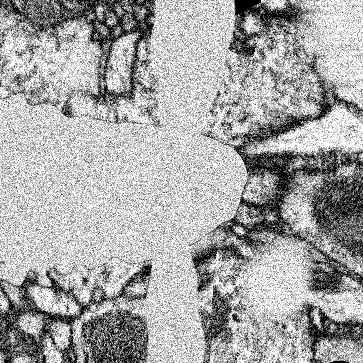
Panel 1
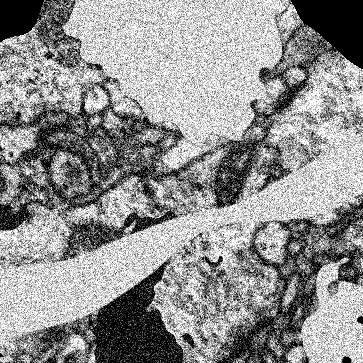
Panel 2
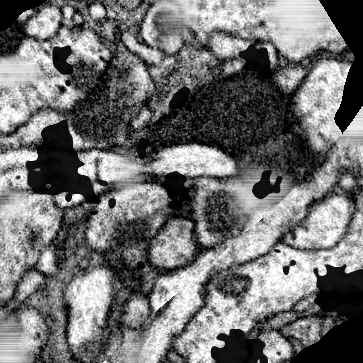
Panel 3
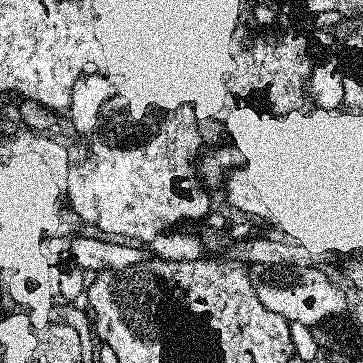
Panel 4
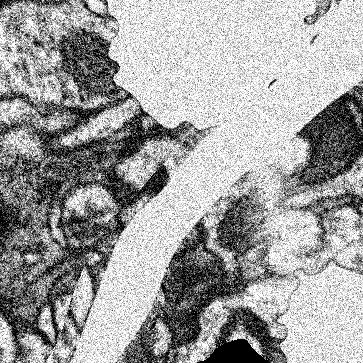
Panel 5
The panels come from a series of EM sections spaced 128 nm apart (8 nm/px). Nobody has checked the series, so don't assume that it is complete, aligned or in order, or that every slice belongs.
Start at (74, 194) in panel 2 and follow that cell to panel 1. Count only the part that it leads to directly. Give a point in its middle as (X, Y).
(258, 188)

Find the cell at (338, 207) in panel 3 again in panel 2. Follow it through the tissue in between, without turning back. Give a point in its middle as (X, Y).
(185, 283)

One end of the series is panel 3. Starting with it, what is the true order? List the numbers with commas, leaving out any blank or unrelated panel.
3, 5, 4, 1, 2

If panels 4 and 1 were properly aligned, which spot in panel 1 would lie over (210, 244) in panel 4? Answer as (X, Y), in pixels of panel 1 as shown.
(230, 237)

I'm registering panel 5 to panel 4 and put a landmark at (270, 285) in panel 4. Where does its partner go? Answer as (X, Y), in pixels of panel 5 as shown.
(14, 122)

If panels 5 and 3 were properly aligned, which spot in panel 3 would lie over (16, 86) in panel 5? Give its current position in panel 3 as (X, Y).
(23, 118)

